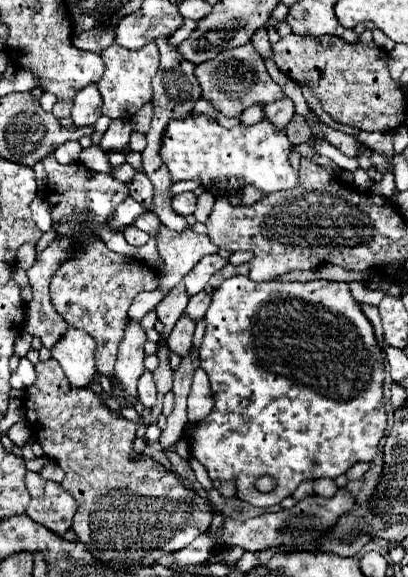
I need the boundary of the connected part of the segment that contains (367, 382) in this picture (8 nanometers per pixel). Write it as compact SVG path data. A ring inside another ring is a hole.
M232 276L220 284L220 288L212 294L212 304L206 312L206 334L200 344L200 368L208 372L210 388L214 394L214 408L202 420L190 426L188 446L190 454L206 468L210 480L236 480L236 498L268 508L280 504L284 498L292 496L300 482L316 480L316 478L338 478L356 462L370 462L376 456L378 442L386 430L386 410L384 410L384 358L374 338L372 324L362 314L358 302L352 298L346 282L254 282L246 276ZM260 476L272 476L278 480L278 486L270 494L262 494L254 488L254 480Z

